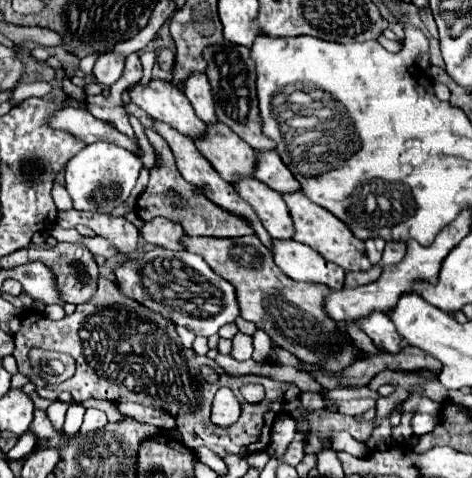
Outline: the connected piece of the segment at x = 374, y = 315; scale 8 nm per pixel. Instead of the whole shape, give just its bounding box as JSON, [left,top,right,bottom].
[355,312,401,354]

